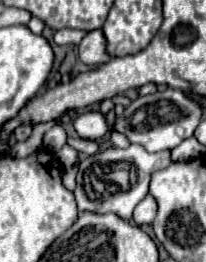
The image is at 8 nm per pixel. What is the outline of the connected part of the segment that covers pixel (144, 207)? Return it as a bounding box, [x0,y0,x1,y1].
[134,196,156,226]

